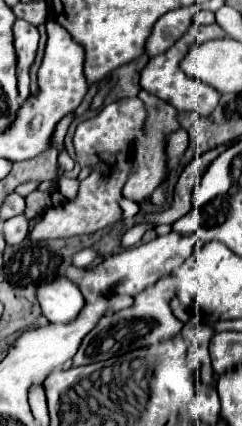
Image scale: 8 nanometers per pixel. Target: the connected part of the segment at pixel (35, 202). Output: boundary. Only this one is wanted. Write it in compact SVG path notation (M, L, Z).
M35 190L35 192L31 192L31 194L25 198L25 202L27 202L25 216L27 216L29 220L33 220L33 218L39 216L45 208L51 206L51 194L41 192L41 190Z

